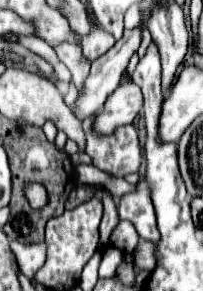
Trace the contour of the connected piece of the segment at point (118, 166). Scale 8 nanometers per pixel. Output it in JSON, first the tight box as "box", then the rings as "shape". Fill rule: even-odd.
{"box":[84,117,142,177],"shape":[[[92,117],[84,121],[86,153],[92,157],[92,165],[114,177],[136,173],[142,163],[142,149],[138,131],[134,125],[124,125],[110,137],[98,137],[92,131]]]}

